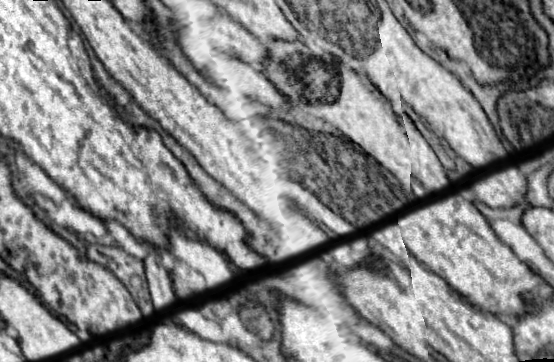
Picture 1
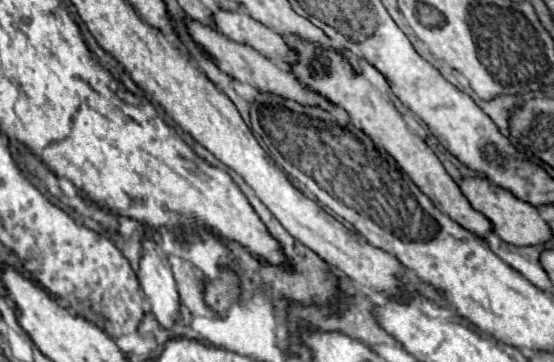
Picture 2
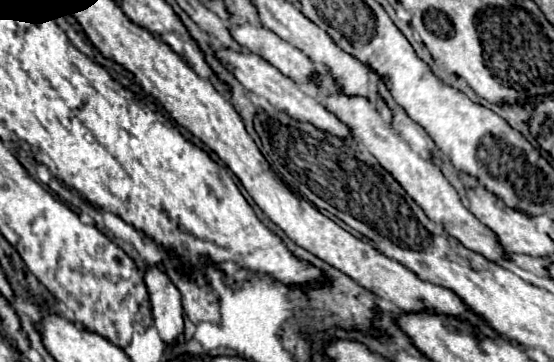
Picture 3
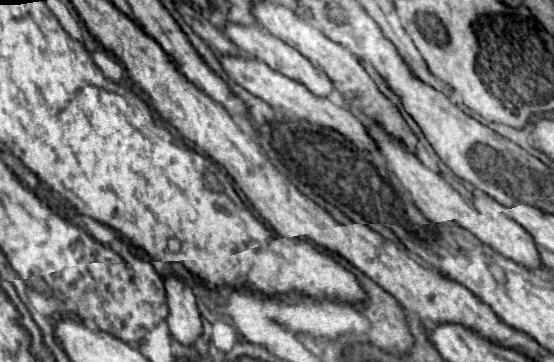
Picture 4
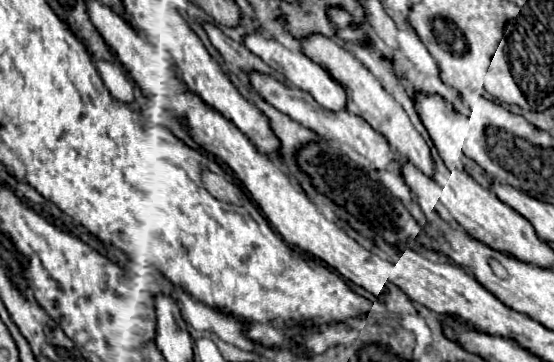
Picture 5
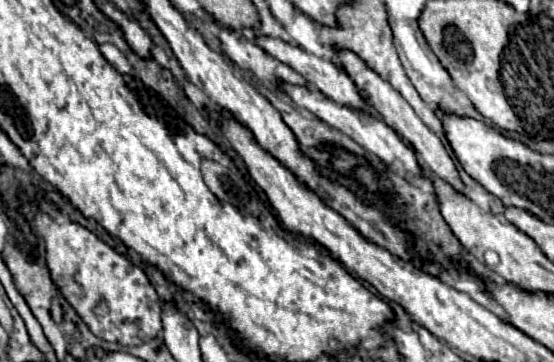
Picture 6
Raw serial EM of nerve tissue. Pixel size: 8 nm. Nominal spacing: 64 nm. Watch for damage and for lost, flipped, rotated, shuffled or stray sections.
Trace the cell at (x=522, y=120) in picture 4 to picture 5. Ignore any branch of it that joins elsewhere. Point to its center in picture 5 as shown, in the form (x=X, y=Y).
(x=530, y=46)

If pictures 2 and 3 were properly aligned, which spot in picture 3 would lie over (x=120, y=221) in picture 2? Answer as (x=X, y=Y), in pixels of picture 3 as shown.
(x=121, y=220)

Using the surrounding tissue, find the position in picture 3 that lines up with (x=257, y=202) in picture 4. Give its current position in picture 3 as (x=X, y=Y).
(x=266, y=207)

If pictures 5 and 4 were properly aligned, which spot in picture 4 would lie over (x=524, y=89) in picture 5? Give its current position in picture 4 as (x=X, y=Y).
(x=508, y=111)

